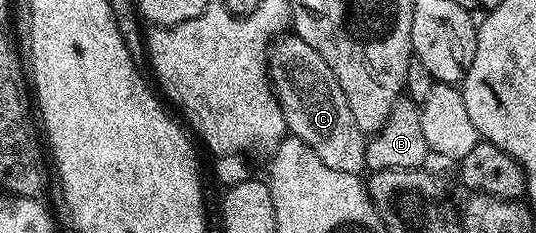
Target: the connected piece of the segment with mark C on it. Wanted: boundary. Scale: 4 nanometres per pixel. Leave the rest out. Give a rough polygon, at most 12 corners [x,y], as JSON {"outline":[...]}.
{"outline":[[293,32],[268,77],[286,129],[361,175],[366,140],[332,68]]}

